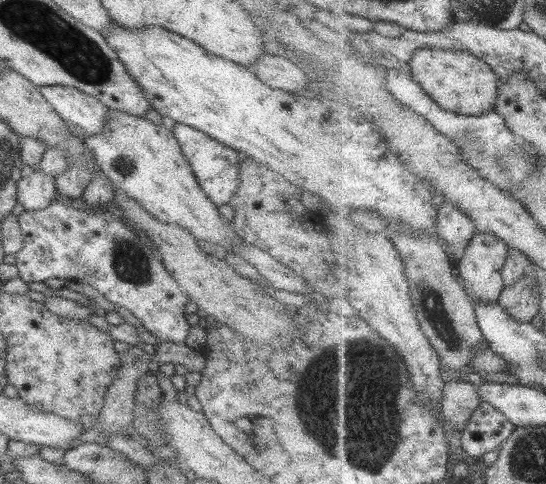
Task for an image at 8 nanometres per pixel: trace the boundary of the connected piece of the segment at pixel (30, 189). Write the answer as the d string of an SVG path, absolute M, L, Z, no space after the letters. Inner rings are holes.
M34 171L30 176L18 180L16 201L25 211L37 211L51 203L55 192L54 178L40 171Z

